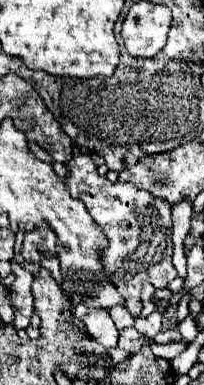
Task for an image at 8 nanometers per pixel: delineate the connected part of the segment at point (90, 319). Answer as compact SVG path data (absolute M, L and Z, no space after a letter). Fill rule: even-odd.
M78 303L74 307L74 315L84 321L86 331L92 335L92 339L96 339L98 343L102 343L104 347L116 347L118 341L118 329L108 313L108 309L104 307L88 307L86 303Z

